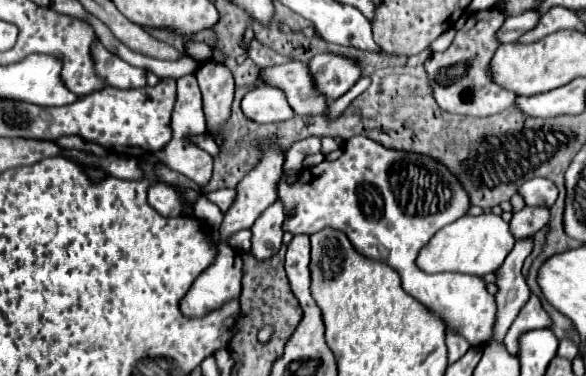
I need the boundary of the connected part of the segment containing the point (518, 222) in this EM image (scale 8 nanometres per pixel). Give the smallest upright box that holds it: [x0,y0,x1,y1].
[510,206,550,240]

